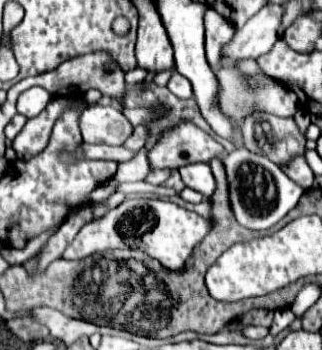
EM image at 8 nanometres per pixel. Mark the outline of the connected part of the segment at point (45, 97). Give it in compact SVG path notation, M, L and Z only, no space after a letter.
M31 87L31 89L27 89L27 91L23 91L19 95L19 99L17 99L17 113L25 115L25 117L35 117L47 107L49 101L51 101L51 95L45 89Z

